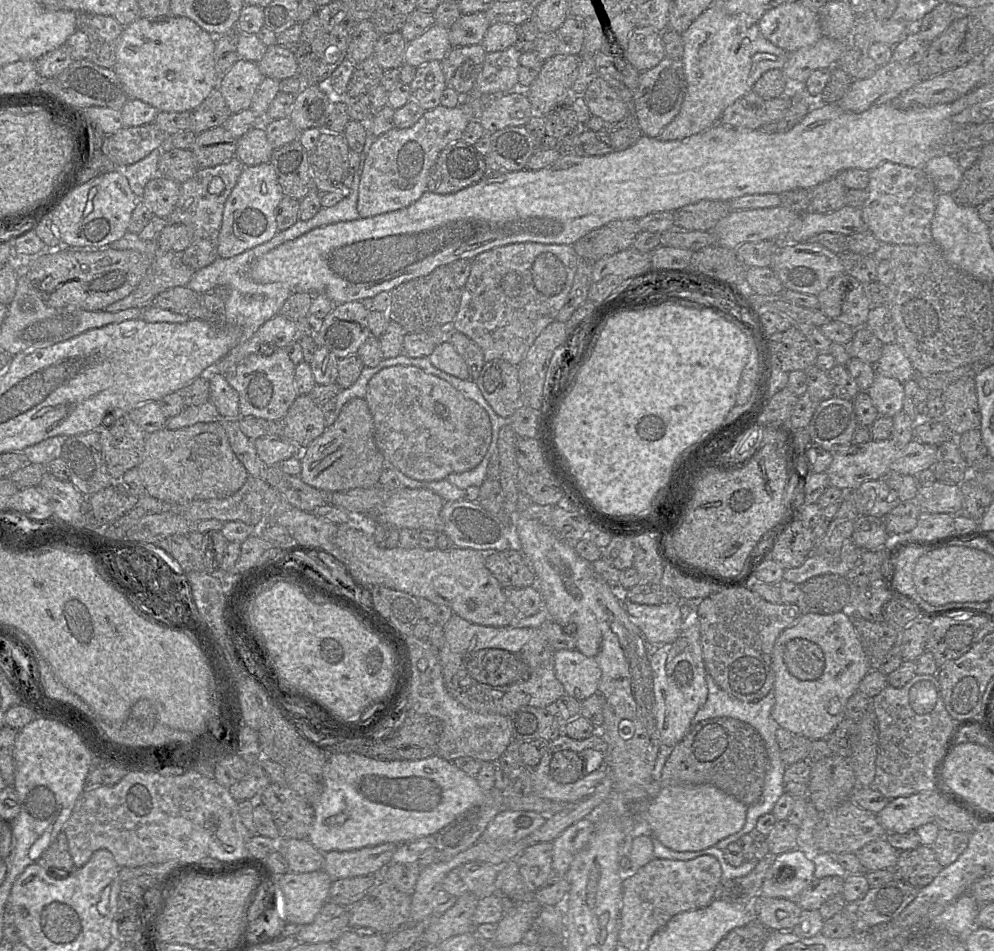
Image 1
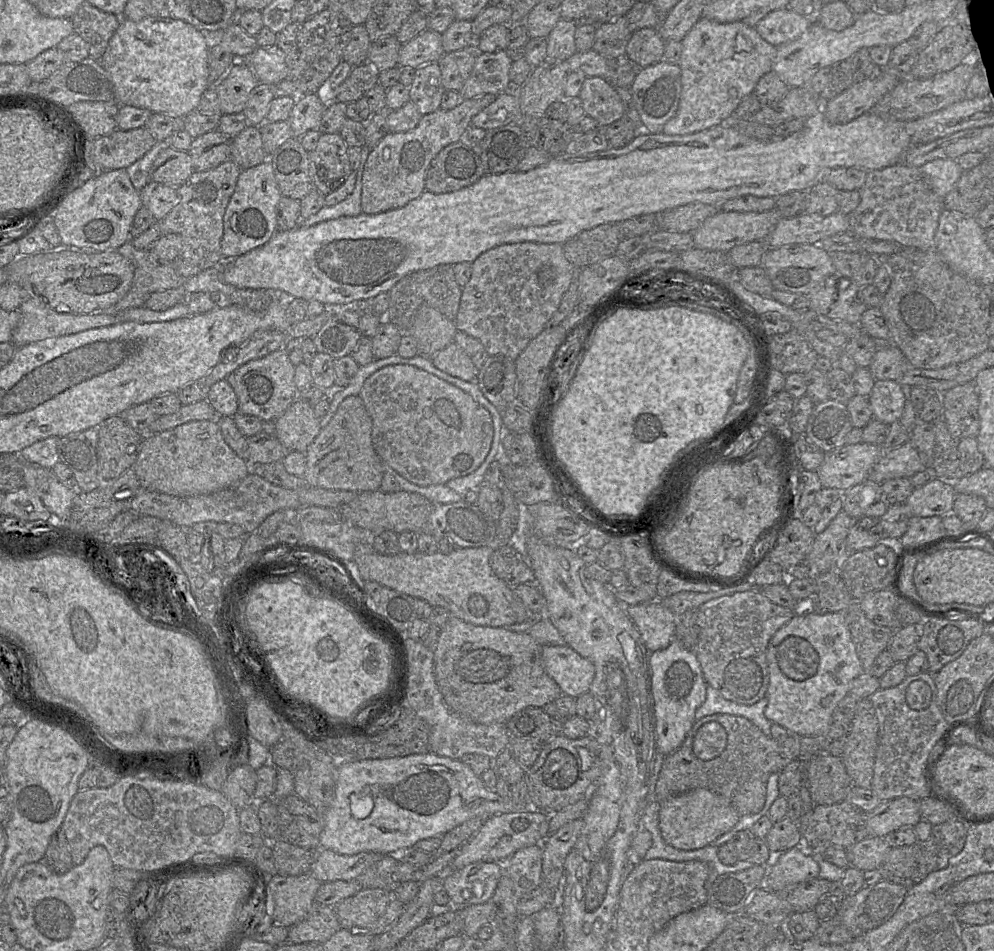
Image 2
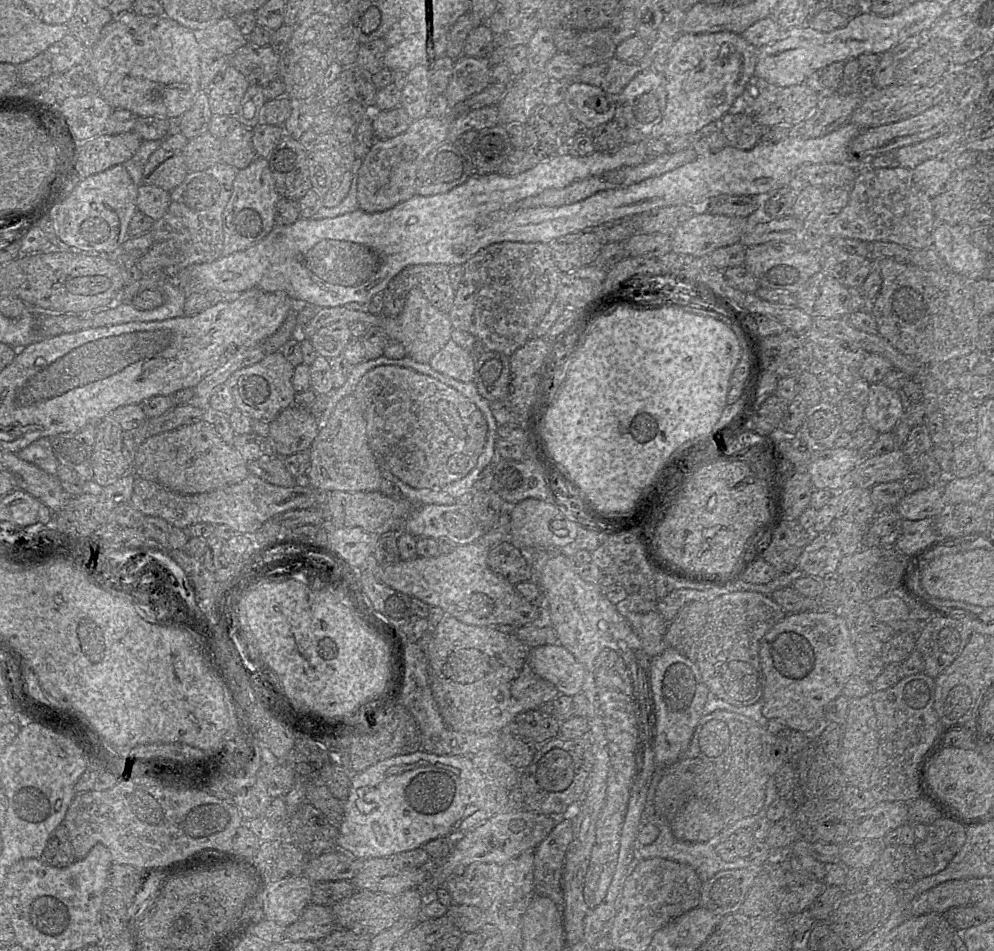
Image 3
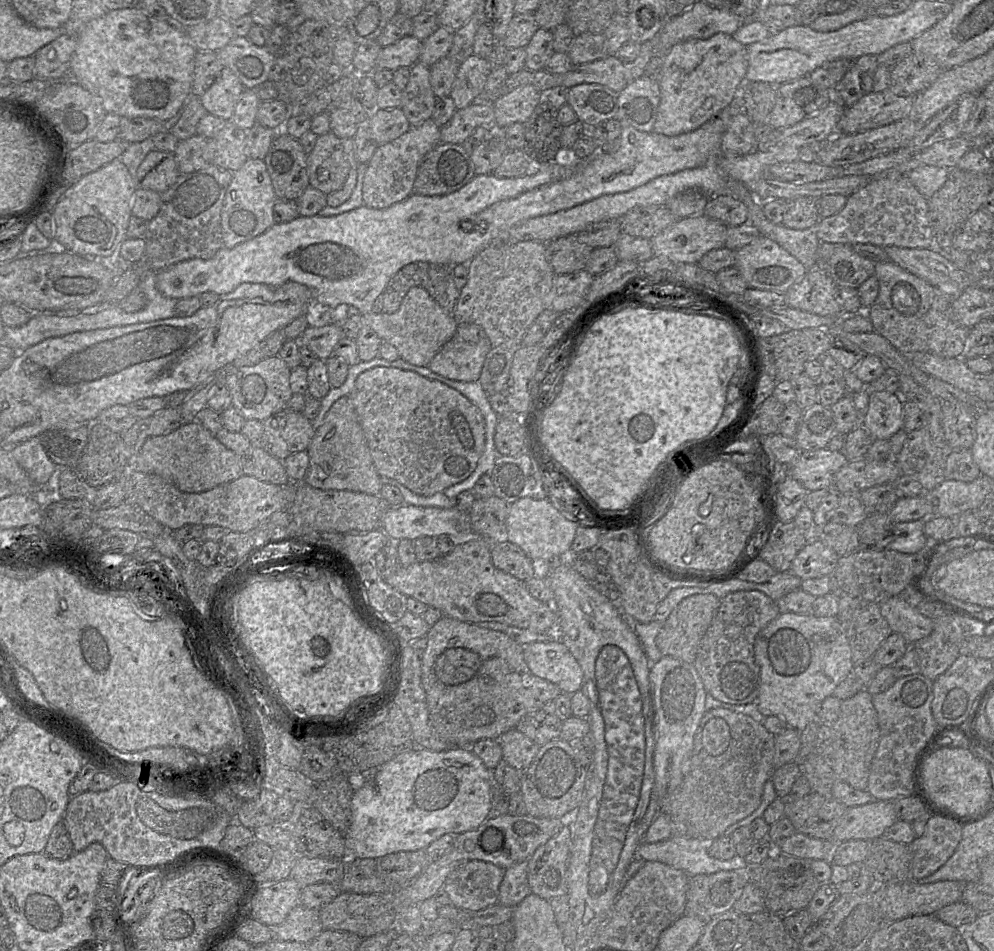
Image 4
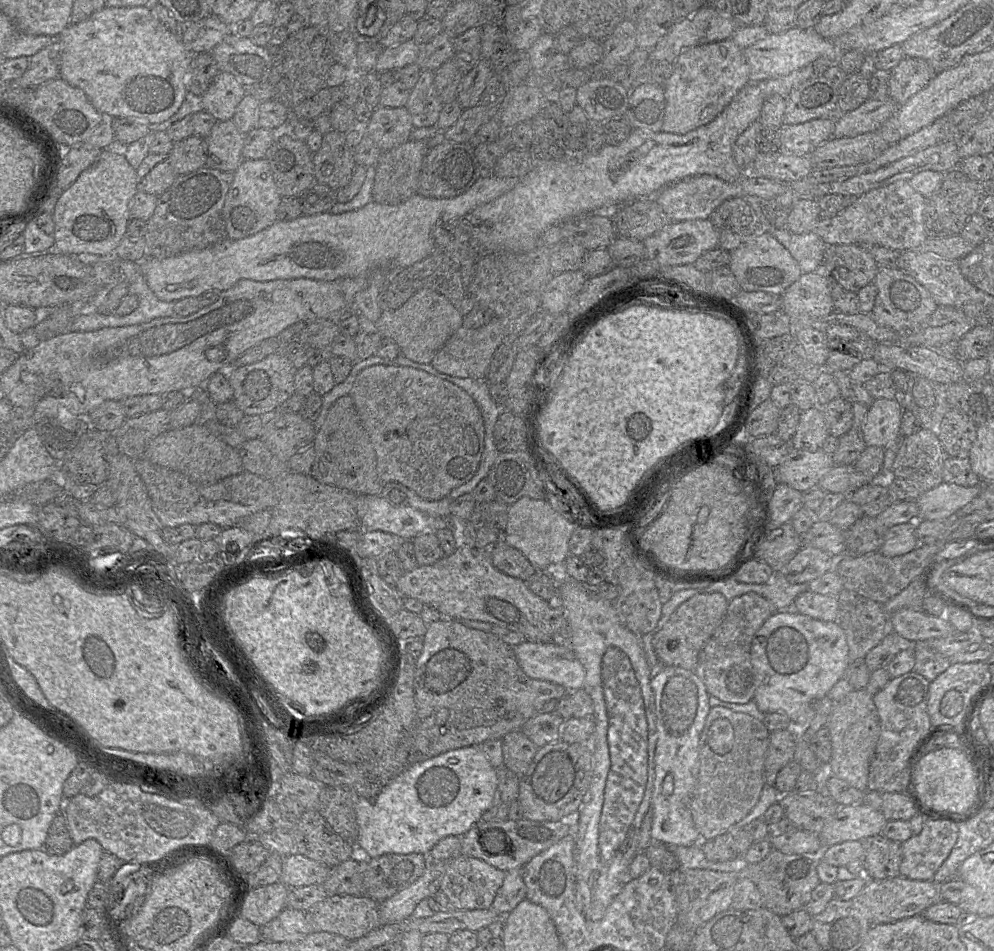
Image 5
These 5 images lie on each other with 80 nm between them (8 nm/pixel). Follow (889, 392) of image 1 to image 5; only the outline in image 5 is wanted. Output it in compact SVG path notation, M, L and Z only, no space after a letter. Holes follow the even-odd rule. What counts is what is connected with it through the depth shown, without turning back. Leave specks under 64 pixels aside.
M877 398L868 407L862 425L866 446L885 448L900 435L903 407L896 399Z

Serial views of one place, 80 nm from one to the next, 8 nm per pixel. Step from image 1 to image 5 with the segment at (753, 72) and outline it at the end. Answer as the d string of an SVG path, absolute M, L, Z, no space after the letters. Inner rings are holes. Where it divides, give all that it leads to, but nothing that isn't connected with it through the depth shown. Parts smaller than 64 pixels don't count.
M731 39L682 50L672 64L662 88L664 107L659 132L684 134L712 121L748 82L748 65Z

